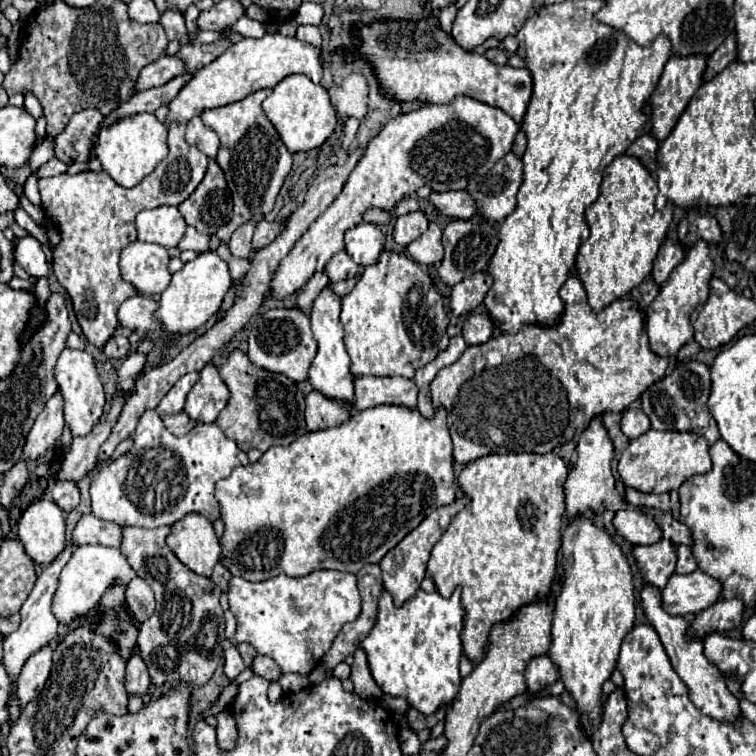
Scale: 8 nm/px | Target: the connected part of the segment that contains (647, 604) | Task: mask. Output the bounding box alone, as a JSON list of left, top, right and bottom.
[641,585,743,723]

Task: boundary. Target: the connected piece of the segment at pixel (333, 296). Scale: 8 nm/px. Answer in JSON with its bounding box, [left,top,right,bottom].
[309,287,353,401]

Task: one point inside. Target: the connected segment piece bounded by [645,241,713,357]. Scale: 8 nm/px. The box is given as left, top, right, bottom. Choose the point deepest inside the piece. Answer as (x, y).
(669, 320)

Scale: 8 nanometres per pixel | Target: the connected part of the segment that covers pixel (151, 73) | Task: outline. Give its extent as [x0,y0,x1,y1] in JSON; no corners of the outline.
[135,55,185,91]

